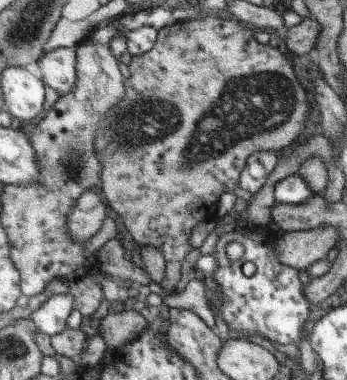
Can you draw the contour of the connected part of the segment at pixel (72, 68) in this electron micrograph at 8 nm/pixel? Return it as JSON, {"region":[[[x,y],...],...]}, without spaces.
{"region":[[[70,47],[53,49],[37,61],[43,80],[61,98],[74,90],[78,78],[77,61],[77,52]]]}

